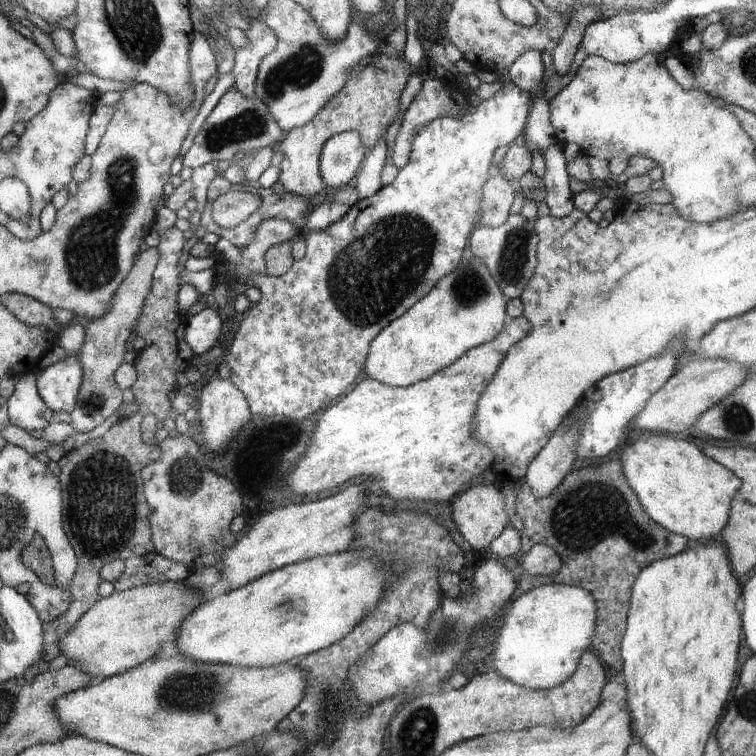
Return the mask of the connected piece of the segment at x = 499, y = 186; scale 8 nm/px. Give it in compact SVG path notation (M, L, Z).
M493 172L483 187L481 213L477 223L490 228L502 226L510 218L515 194L514 186L499 173Z

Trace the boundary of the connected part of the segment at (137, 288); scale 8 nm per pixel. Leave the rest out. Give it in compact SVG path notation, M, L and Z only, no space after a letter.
M144 247L137 257L134 268L115 292L108 312L102 318L80 322L83 324L85 334L85 342L80 355L82 368L84 368L84 380L76 406L70 412L72 418L70 424L78 432L90 432L102 425L123 403L123 391L116 384L114 374L118 366L123 364L126 342L134 333L136 320L140 318L142 306L150 294L154 270L159 258L159 251L156 247Z

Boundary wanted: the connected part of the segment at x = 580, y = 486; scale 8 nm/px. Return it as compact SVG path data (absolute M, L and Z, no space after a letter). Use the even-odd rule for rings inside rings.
M618 458L616 460L611 459L609 462L606 461L594 466L594 468L584 462L581 466L575 467L567 476L564 476L560 486L544 498L536 498L536 494L532 494L530 486L527 483L523 484L516 494L514 512L524 523L524 530L519 533L522 544L550 546L562 561L560 570L556 574L546 576L546 578L522 576L518 591L521 593L529 592L532 588L538 588L544 584L566 583L583 587L594 598L597 610L596 630L592 634L590 644L598 652L603 664L608 668L621 671L623 668L621 642L627 630L627 616L632 598L631 591L637 577L652 562L680 554L682 550L686 550L689 541L682 536L668 532L666 528L659 526L646 514L646 510L640 505L638 496L626 482L624 466L622 466L622 460Z

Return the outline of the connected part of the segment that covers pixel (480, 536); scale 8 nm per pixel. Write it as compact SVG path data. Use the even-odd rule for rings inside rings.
M474 485L458 496L452 504L452 519L460 534L470 546L478 551L491 547L491 543L506 530L508 516L504 510L504 496L500 489L487 485Z

